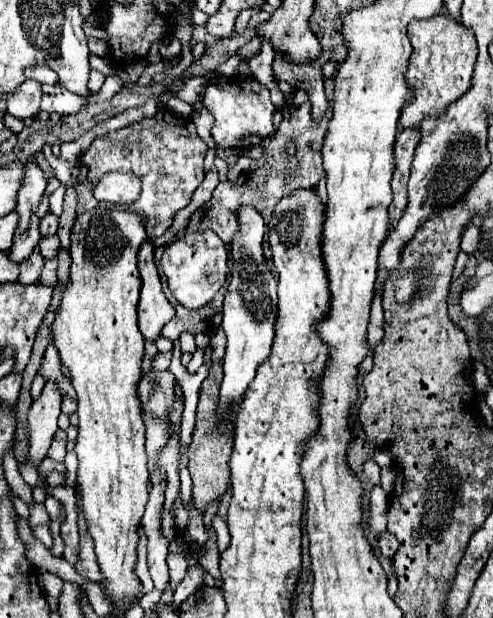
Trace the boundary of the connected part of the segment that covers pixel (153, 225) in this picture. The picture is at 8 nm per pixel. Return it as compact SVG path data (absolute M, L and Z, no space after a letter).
M160 109L152 119L142 119L140 123L132 123L132 125L120 129L120 131L106 133L102 137L98 137L96 141L92 141L90 149L80 157L80 175L78 175L78 185L76 185L76 191L78 191L78 213L96 207L96 199L94 199L92 191L94 191L94 187L100 181L102 175L106 175L112 169L132 171L132 173L136 173L140 177L142 187L138 201L132 203L126 209L136 211L138 215L144 215L148 219L146 233L148 233L150 239L152 237L160 237L172 225L174 213L180 211L180 209L184 209L190 203L192 193L202 183L202 179L206 175L206 171L204 171L204 155L206 155L206 151L208 151L208 147L198 137L192 119L188 119L188 117L176 117L174 113L170 113L166 109Z

